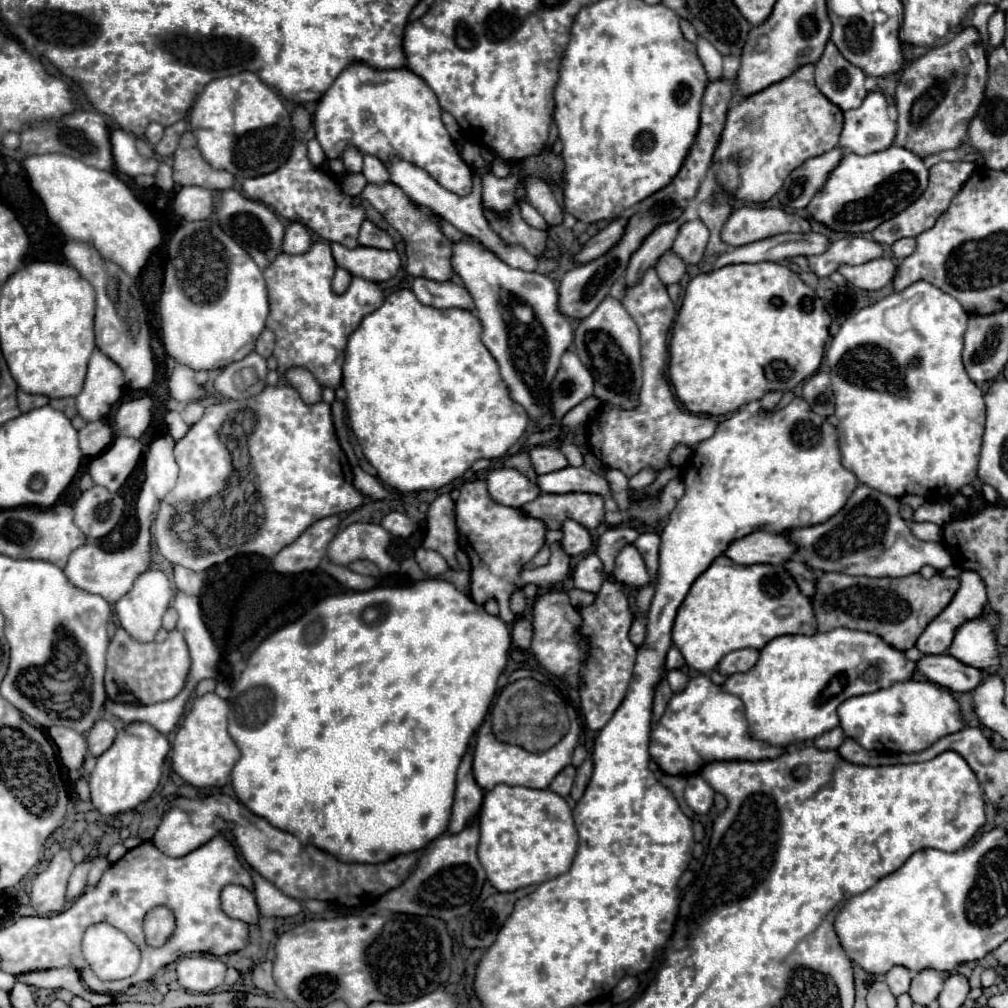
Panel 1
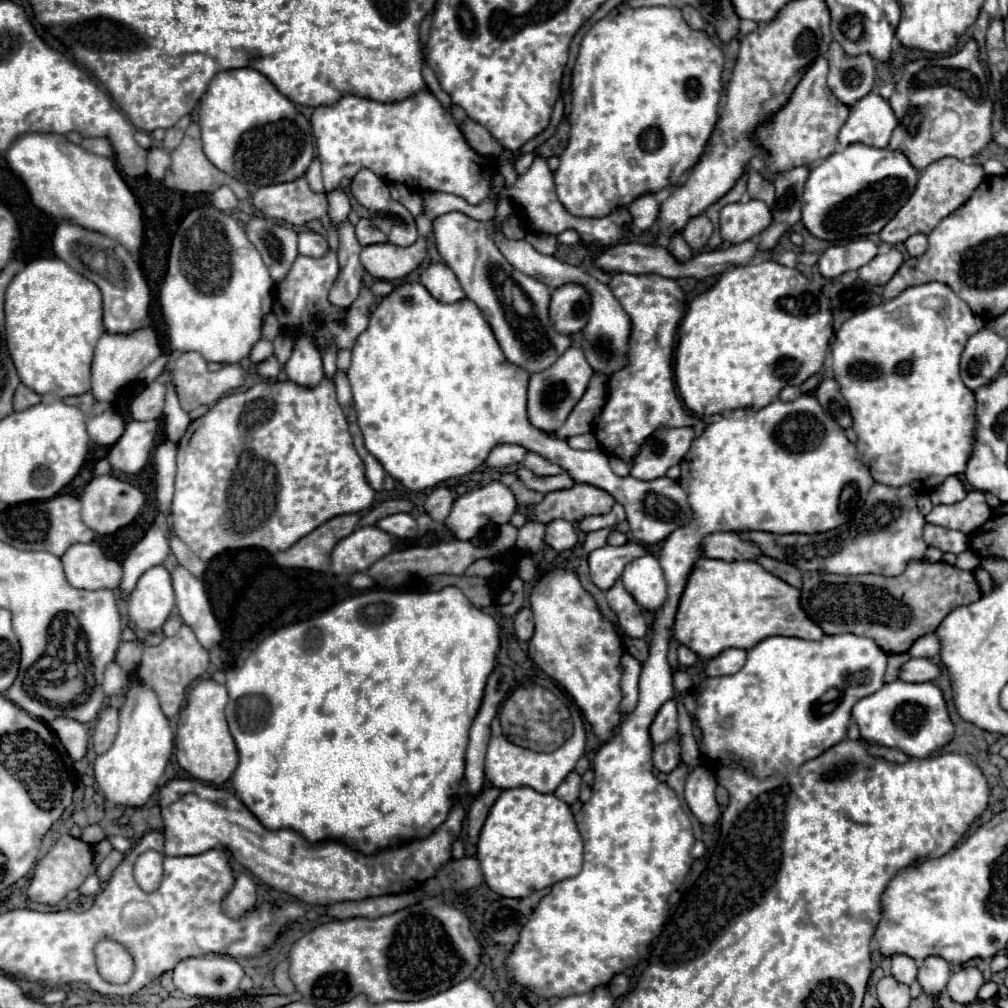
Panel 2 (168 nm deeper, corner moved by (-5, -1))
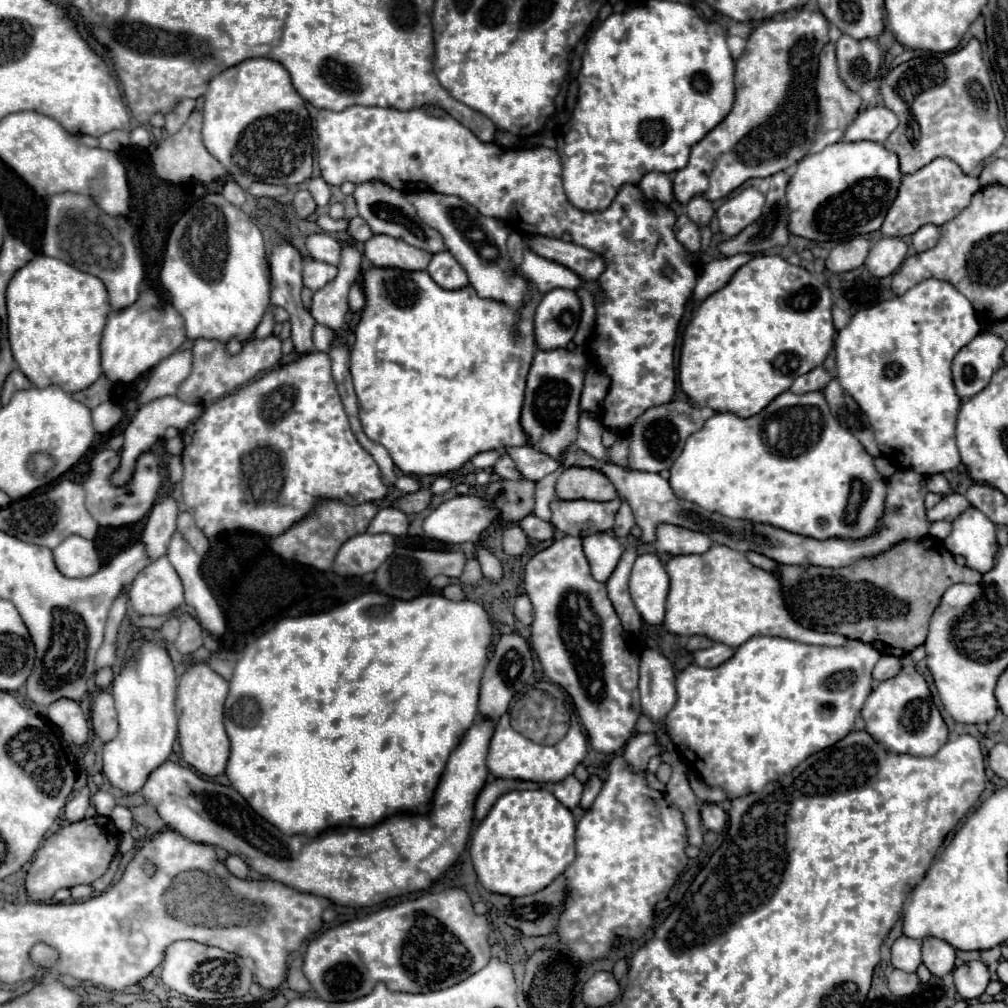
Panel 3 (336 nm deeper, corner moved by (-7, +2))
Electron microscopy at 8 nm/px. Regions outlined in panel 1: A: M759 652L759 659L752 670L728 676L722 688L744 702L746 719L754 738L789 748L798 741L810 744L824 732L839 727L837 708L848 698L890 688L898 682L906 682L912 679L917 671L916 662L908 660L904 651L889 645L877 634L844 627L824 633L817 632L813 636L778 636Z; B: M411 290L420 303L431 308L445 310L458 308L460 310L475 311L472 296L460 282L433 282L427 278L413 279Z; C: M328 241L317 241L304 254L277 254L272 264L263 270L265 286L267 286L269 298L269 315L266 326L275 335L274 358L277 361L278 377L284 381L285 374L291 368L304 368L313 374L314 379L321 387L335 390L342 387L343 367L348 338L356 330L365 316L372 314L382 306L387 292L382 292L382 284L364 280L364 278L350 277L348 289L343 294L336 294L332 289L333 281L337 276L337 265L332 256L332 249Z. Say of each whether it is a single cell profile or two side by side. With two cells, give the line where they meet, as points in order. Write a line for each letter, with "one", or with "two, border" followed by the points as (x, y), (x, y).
A: one
B: one
C: one

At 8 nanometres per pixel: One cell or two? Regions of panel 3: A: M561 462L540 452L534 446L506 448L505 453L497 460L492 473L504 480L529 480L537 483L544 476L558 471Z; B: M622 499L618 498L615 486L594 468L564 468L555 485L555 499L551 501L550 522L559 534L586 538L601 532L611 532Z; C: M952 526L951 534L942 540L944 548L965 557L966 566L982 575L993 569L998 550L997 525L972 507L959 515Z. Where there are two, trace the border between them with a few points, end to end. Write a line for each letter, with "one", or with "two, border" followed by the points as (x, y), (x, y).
A: two, border (505, 451), (514, 462), (523, 479)
B: two, border (617, 497), (606, 501), (555, 499)
C: one

